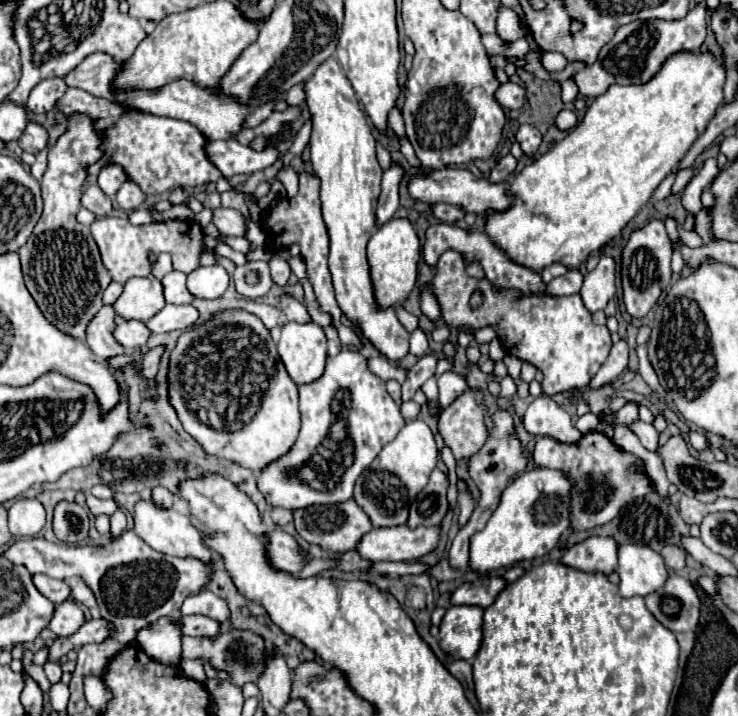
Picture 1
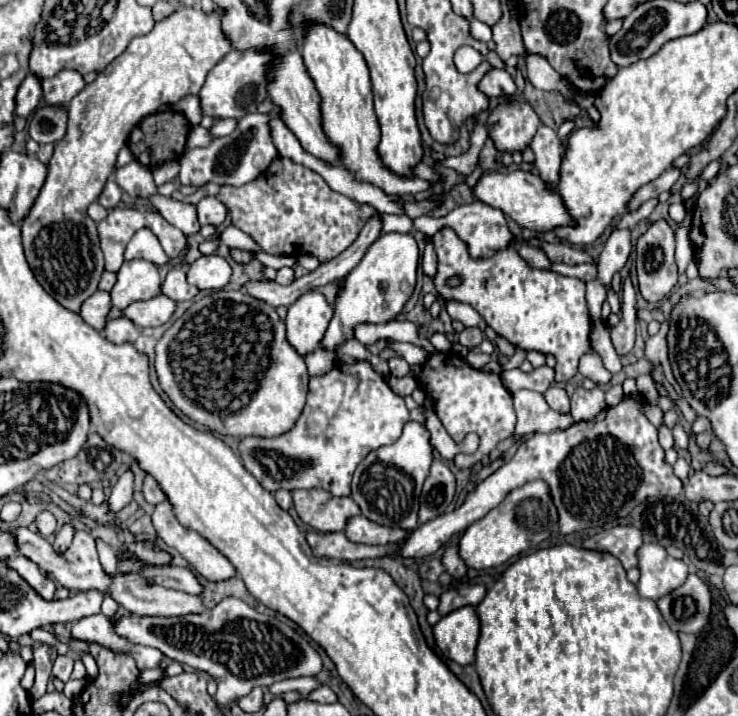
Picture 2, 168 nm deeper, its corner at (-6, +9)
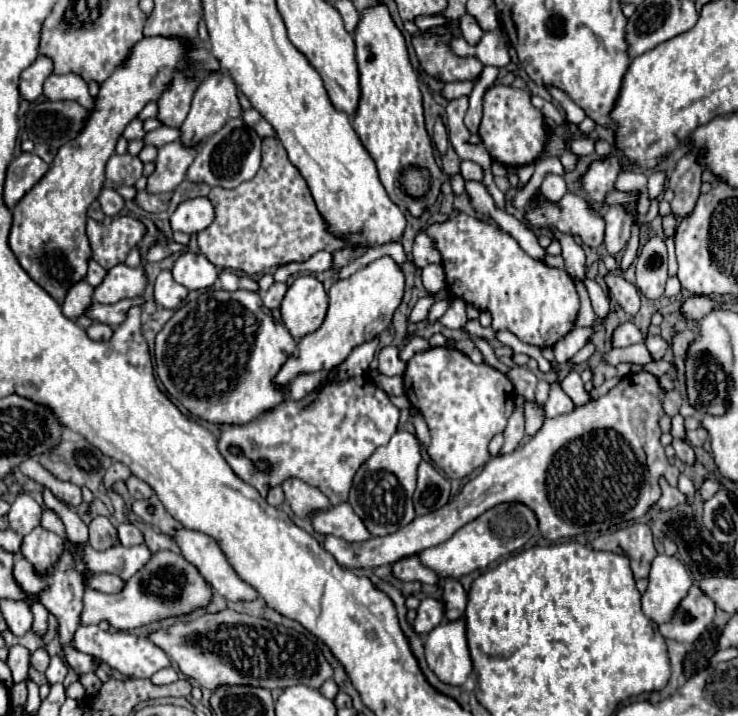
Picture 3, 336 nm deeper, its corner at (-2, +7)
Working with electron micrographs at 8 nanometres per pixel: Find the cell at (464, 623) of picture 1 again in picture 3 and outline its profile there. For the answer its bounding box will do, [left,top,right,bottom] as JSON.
[426,618,472,686]

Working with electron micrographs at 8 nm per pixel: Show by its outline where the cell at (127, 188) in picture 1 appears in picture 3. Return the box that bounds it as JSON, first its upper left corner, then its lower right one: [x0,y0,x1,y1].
[106,154,142,186]

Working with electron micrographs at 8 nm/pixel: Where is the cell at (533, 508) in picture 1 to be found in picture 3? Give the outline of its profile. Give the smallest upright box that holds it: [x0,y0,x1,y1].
[418,502,538,578]

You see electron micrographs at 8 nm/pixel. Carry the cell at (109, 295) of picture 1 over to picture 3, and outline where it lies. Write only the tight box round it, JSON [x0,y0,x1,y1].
[86,260,106,286]

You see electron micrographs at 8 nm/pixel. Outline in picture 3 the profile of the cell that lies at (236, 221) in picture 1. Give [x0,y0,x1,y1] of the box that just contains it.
[170,198,214,234]

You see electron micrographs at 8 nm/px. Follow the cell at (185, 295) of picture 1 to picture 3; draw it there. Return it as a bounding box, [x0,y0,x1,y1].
[154,270,188,308]

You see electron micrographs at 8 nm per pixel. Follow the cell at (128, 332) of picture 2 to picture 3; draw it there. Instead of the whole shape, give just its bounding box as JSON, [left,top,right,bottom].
[86,322,114,340]

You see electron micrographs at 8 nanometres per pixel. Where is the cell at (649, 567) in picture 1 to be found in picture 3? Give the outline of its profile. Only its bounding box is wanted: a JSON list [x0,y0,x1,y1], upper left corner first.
[642,554,694,624]

